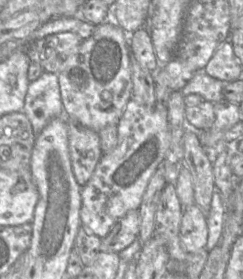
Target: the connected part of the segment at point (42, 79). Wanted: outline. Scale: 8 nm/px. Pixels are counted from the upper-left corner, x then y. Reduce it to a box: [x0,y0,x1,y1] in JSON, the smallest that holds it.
[23,71,64,136]

